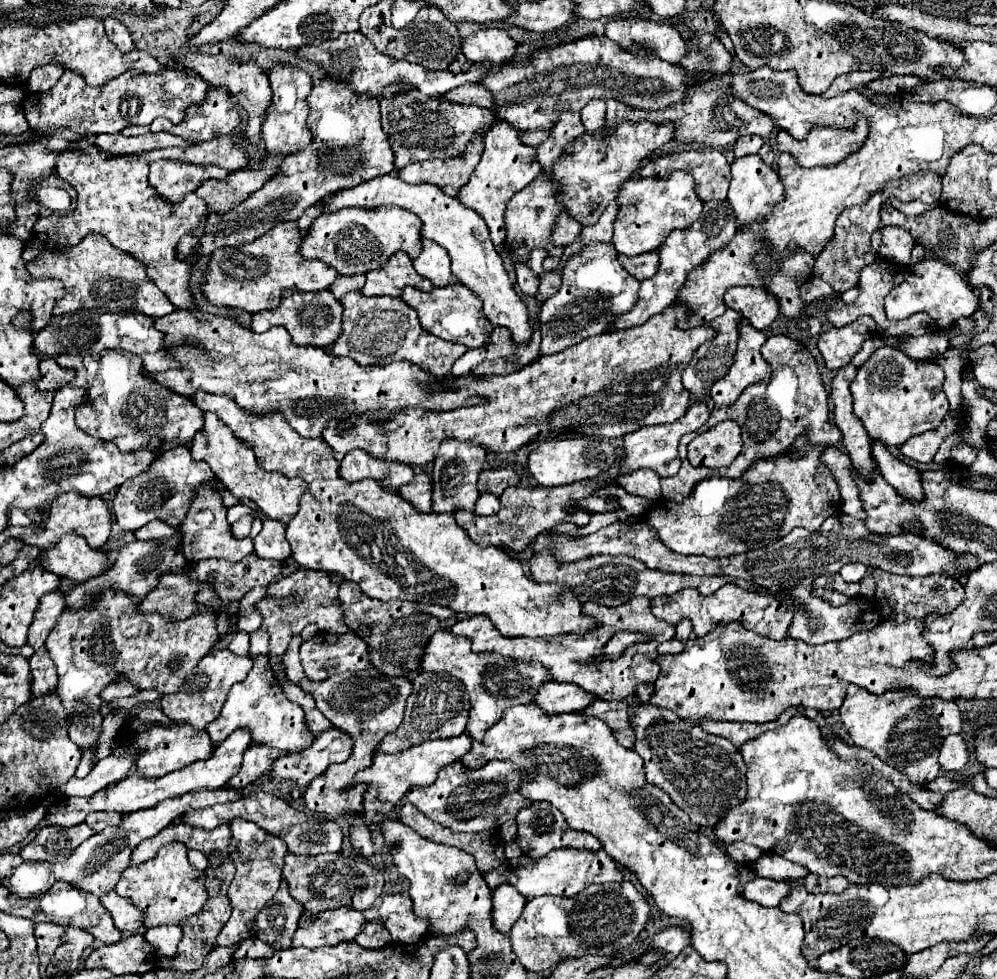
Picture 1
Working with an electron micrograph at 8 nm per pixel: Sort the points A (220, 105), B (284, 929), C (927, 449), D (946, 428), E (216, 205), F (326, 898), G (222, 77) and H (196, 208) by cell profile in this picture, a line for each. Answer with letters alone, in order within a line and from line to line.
A
B
C D
E
F
G
H

